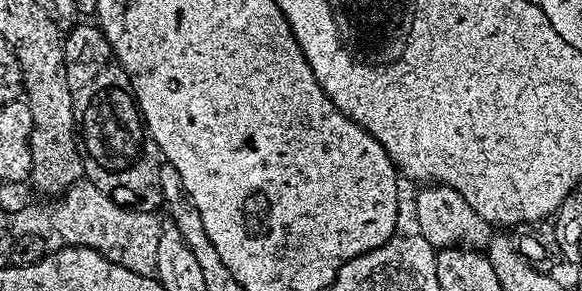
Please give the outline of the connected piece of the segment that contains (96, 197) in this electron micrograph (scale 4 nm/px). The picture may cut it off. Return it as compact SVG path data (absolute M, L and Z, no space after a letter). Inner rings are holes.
M82 180L56 201L53 230L70 246L86 246L107 260L117 262L131 272L152 275L156 271L156 241L149 235L154 215L141 208L121 206L111 194L104 194L88 180Z

